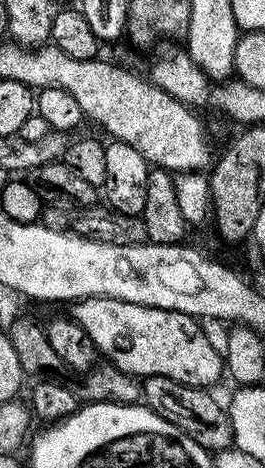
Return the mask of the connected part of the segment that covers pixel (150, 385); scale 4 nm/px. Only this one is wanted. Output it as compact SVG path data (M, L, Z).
M163 376L147 377L142 384L142 397L145 407L153 409L158 416L171 421L193 441L210 452L219 452L233 445L229 413L207 389L190 387L174 379Z

